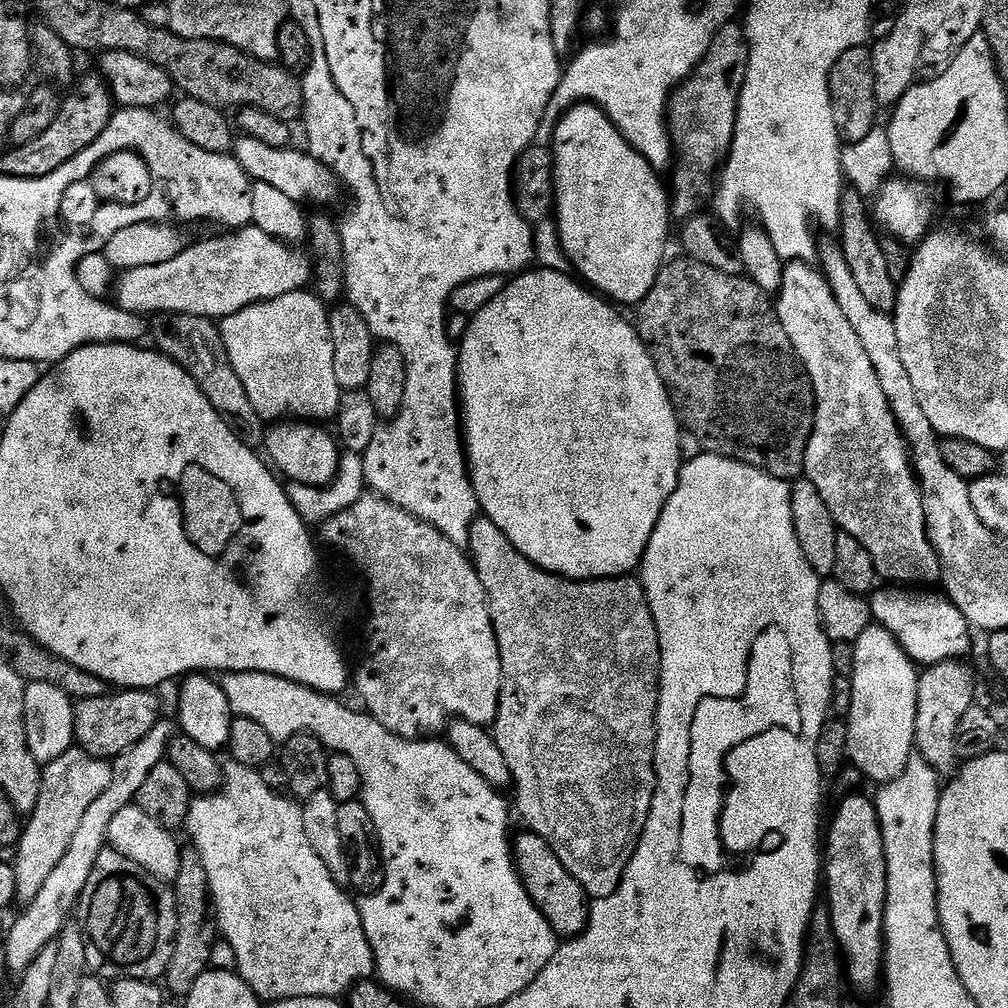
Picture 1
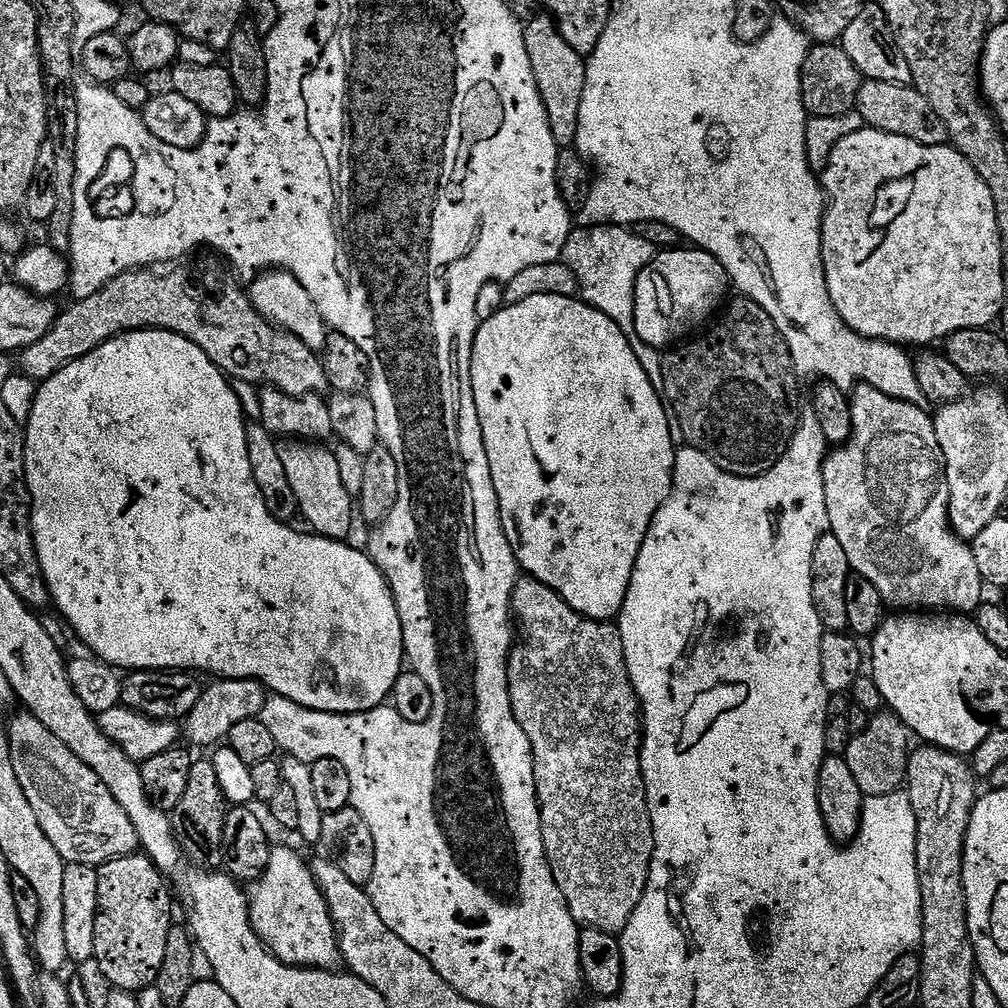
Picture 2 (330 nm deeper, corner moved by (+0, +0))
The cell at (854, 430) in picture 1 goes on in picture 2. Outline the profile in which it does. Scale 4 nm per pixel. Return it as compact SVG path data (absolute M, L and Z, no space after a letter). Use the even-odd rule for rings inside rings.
M857 384L851 389L850 399L854 418L852 437L846 443L833 447L824 457L824 489L829 529L846 549L846 558L850 558L853 573L874 582L878 594L882 594L885 605L897 604L897 609L900 610L951 610L956 614L975 613L982 603L980 595L986 591L986 585L982 574L978 574L971 543L961 540L948 524L948 479L944 469L944 455L938 446L935 419L929 413L927 416L920 404L890 398L890 394L882 394L882 390L872 388L868 384Z

